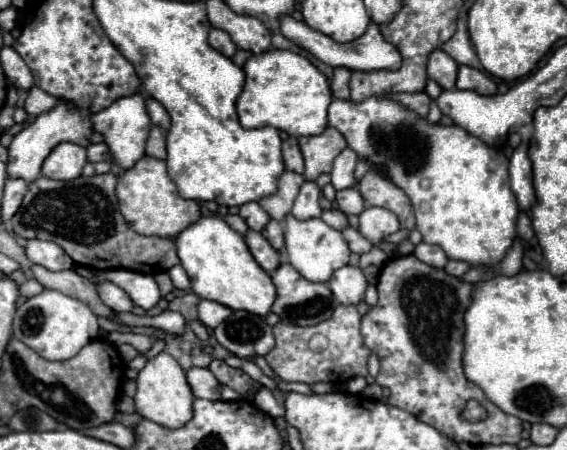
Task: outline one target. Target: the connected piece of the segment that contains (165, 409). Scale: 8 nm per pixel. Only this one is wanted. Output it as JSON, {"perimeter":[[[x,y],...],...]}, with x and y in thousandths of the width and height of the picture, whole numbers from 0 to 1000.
{"perimeter":[[[291,780],[273,789],[256,807],[256,816],[238,838],[242,873],[238,873],[238,909],[249,927],[266,931],[287,949],[312,953],[323,949],[340,927],[340,873],[333,864],[333,851],[326,842],[326,824],[316,816],[316,807]]]}

